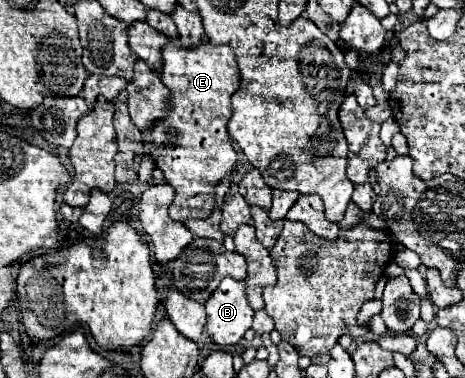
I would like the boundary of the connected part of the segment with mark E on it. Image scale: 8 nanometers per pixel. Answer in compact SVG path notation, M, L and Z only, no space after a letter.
M207 42L187 50L187 48L177 48L173 44L167 44L163 48L163 68L159 76L163 84L171 90L173 98L165 120L159 120L153 126L151 156L157 168L163 170L165 180L175 188L175 200L169 206L169 216L175 222L185 222L189 218L205 220L215 208L215 186L223 178L227 178L237 166L237 152L233 150L233 144L227 134L227 122L233 114L231 96L239 90L239 82L241 82L237 58L233 54L233 48L229 46L211 46Z

